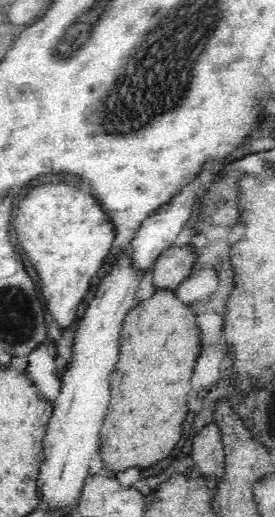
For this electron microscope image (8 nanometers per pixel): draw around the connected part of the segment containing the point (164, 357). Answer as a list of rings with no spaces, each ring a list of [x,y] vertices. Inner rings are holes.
[[[173,243],[164,249],[154,261],[154,294],[138,302],[125,319],[120,361],[110,371],[111,398],[102,420],[98,445],[102,463],[116,473],[132,465],[148,467],[164,459],[181,437],[180,429],[186,417],[184,403],[194,375],[200,333],[197,317],[177,296],[176,289],[192,271],[195,261],[191,244],[176,246]]]

